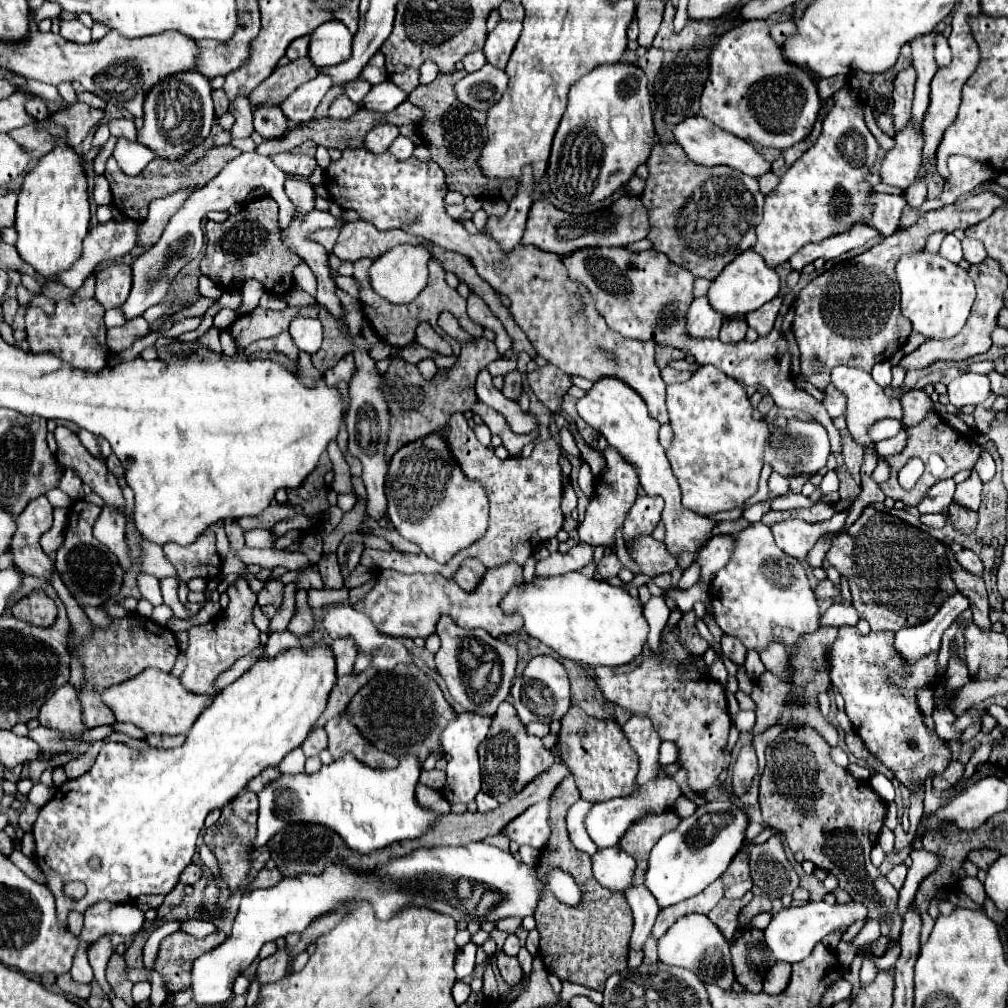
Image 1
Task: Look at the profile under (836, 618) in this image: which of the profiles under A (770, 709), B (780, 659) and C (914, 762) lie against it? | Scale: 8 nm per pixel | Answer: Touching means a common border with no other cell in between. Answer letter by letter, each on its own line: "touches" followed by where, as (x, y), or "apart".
A: touches (830, 625)
B: apart
C: touches (848, 625)

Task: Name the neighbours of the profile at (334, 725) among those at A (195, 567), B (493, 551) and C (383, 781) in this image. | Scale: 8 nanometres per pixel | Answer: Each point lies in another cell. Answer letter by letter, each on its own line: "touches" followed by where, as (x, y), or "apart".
A: apart
B: apart
C: touches (366, 763)

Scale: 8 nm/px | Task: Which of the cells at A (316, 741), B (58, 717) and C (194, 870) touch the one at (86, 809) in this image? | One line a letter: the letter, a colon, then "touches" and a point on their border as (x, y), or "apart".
A: touches (306, 737)
B: apart
C: touches (183, 870)

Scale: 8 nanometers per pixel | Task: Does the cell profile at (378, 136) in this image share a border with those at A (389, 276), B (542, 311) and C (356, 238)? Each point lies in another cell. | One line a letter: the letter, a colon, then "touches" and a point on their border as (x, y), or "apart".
A: apart
B: touches (374, 152)
C: apart

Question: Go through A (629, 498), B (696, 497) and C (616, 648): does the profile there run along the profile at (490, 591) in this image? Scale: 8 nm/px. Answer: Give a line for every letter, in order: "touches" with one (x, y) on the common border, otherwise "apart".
A: apart
B: apart
C: touches (512, 613)

